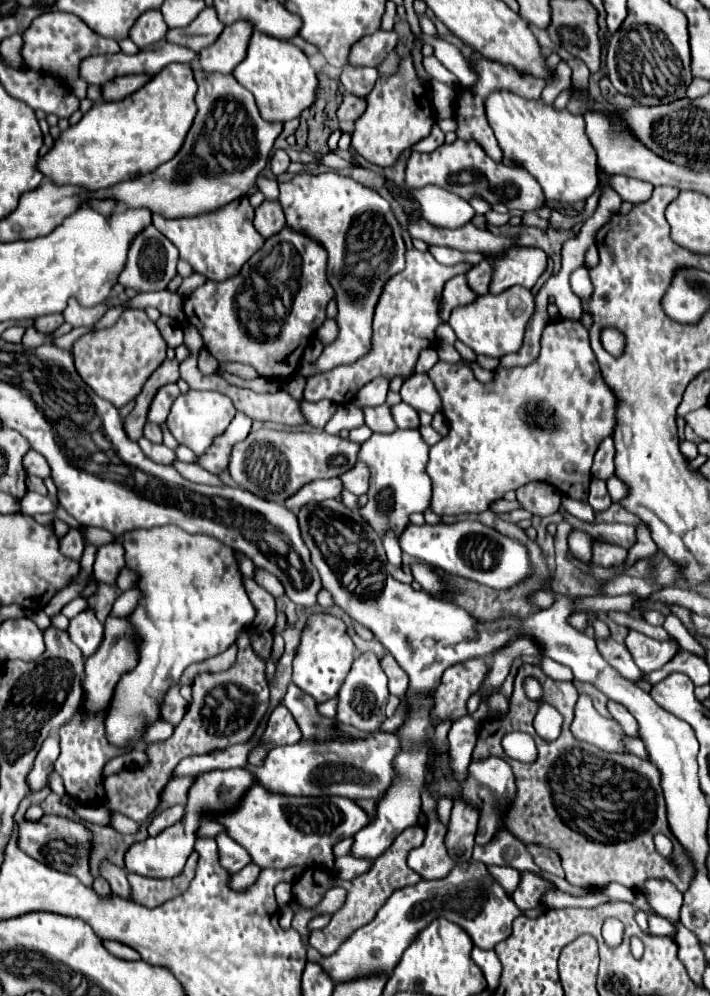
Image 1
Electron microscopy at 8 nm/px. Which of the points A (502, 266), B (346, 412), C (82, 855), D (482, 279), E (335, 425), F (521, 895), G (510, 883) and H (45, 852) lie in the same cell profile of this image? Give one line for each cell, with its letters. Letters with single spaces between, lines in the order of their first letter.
A
B E
C H
D
F
G

